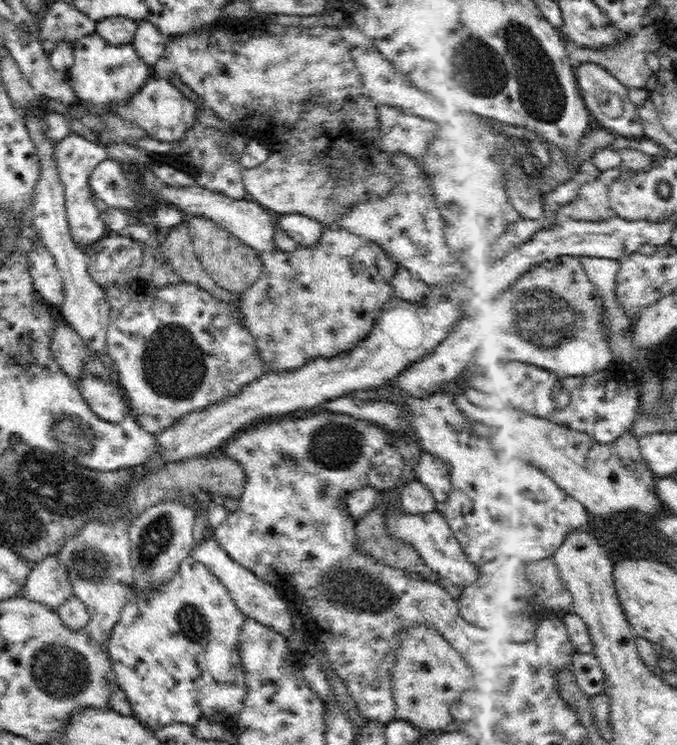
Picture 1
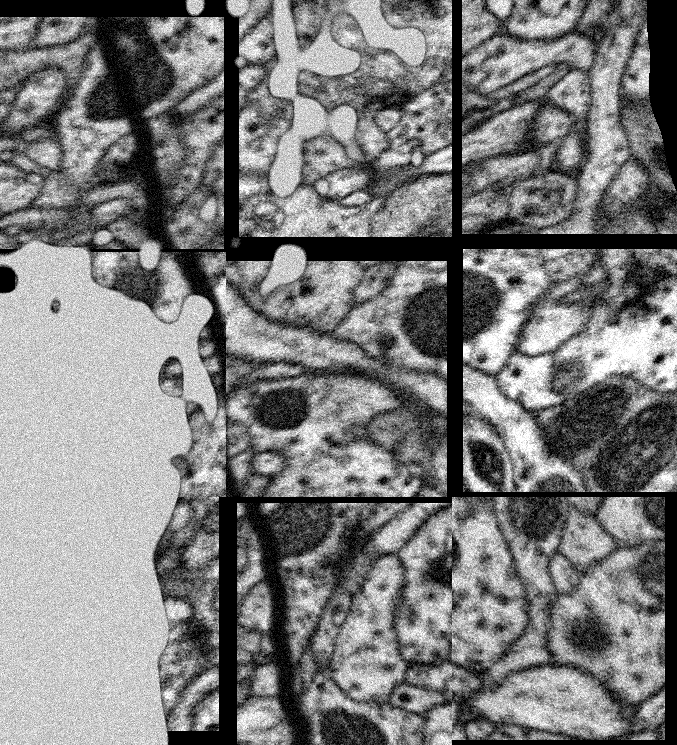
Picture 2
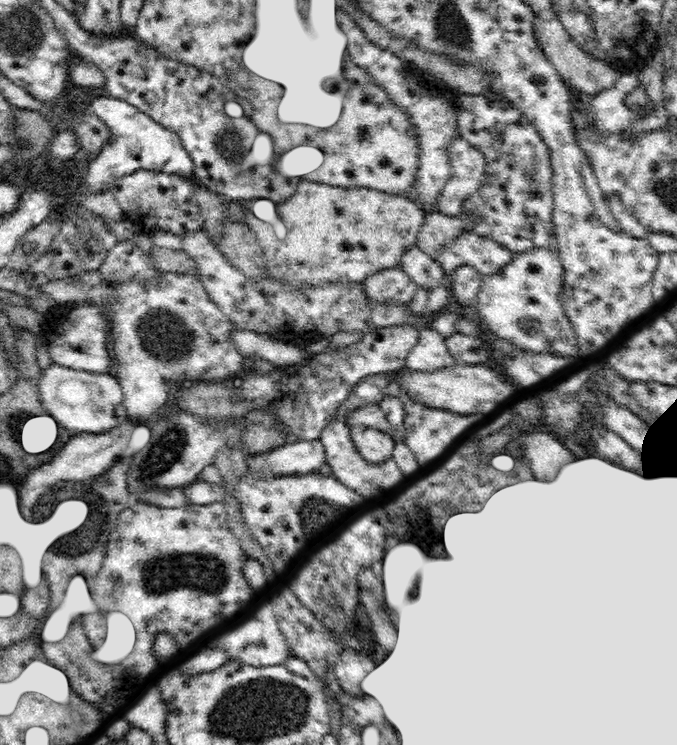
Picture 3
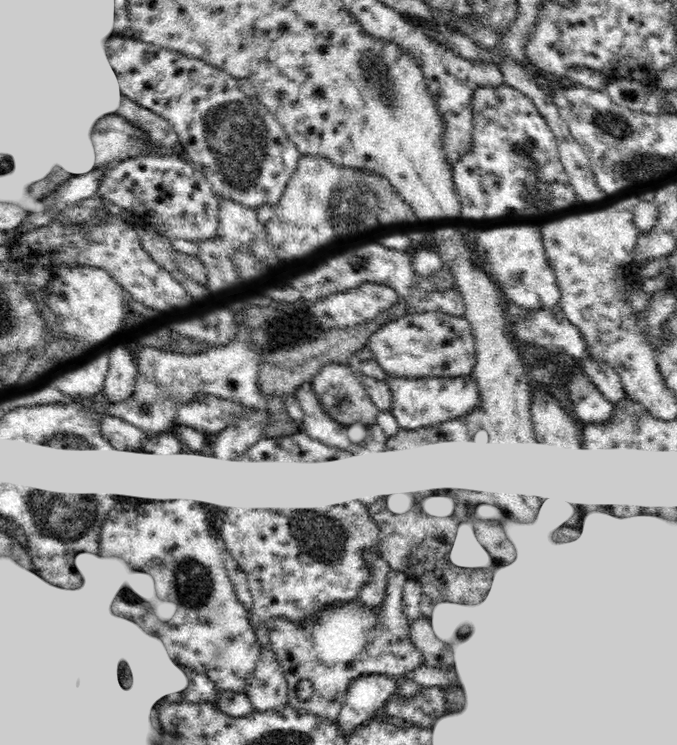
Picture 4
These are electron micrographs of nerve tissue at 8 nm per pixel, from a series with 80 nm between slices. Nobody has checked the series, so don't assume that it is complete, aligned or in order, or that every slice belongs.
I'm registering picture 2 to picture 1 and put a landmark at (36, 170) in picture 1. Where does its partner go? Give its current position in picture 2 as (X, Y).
(619, 98)

